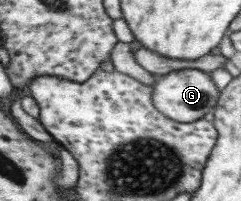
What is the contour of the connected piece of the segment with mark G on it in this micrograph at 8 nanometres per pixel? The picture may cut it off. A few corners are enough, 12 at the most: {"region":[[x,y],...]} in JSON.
{"region":[[174,70],[154,85],[154,104],[189,123],[218,106],[211,73]]}

